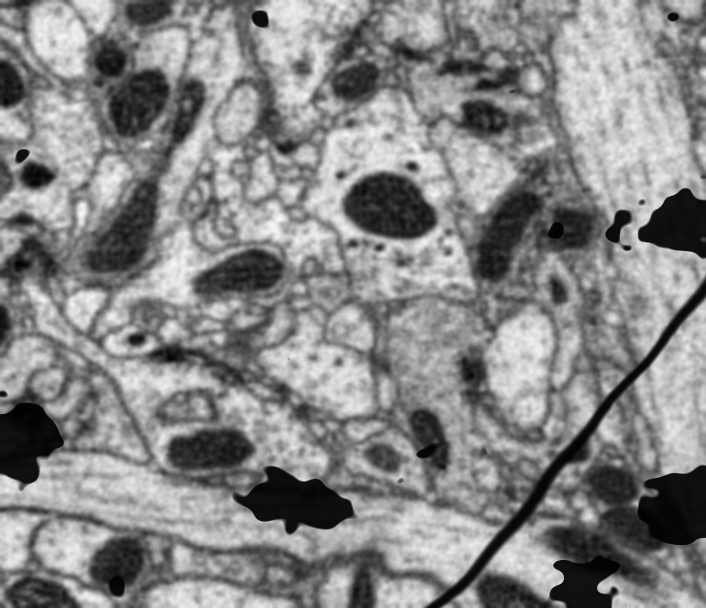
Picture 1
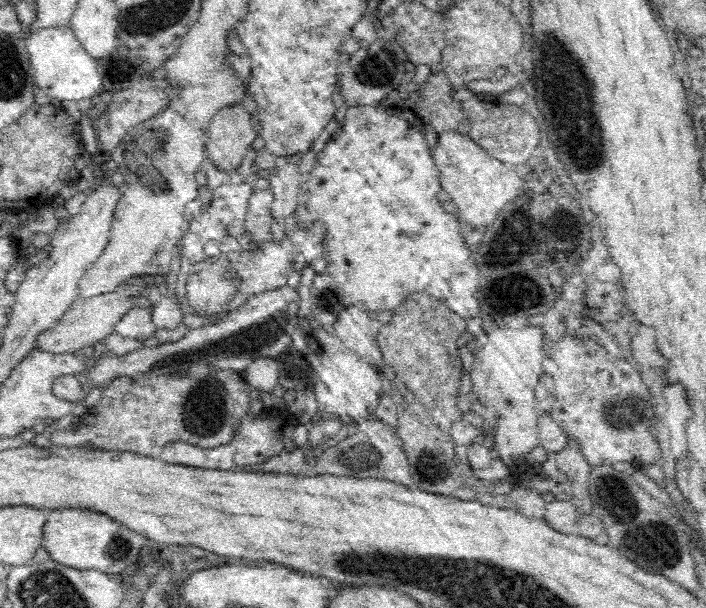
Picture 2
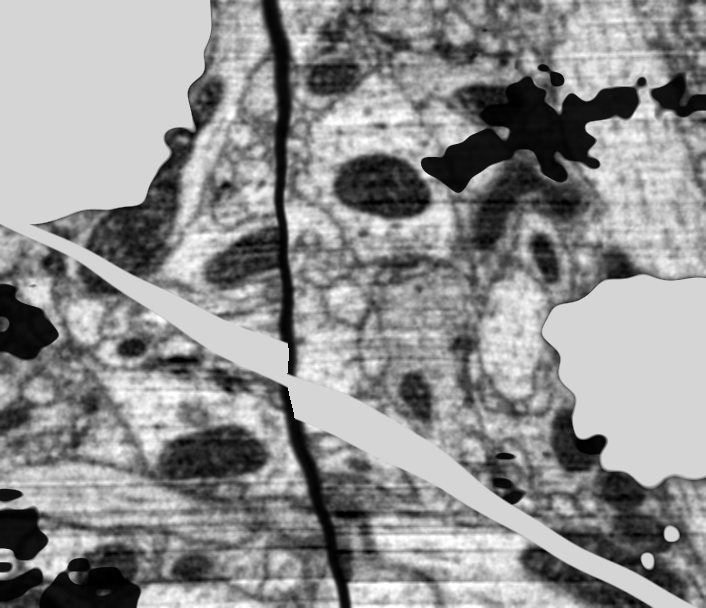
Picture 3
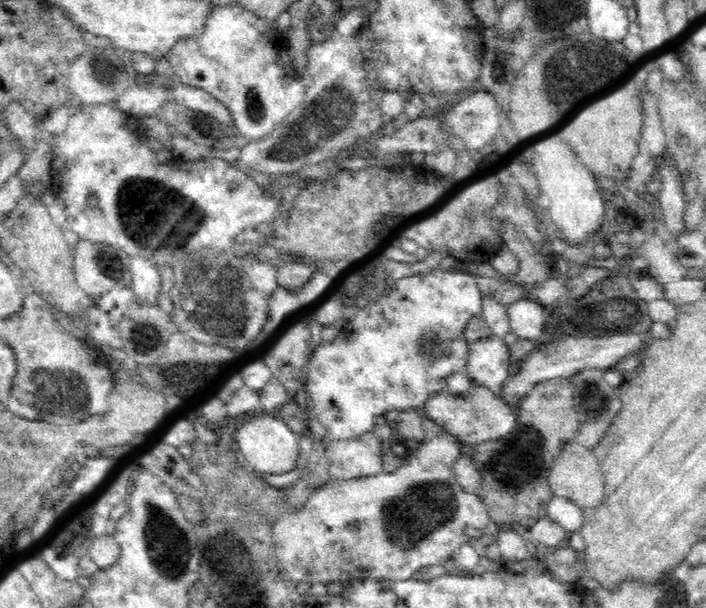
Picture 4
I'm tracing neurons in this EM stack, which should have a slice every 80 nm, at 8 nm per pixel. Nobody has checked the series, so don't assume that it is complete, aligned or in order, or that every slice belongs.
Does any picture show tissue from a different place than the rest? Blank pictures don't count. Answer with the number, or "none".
4

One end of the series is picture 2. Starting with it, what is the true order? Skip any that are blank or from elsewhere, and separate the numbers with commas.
2, 1, 3

